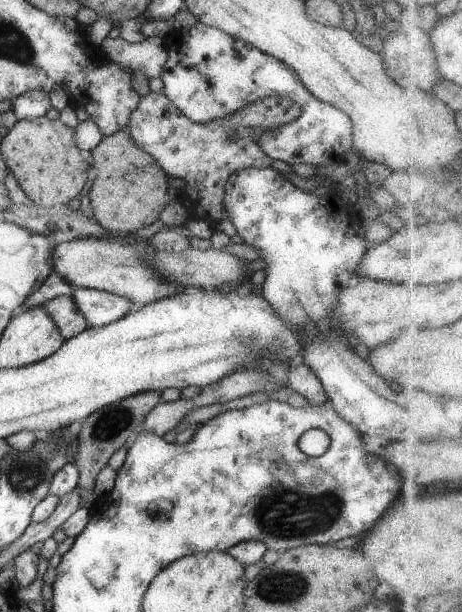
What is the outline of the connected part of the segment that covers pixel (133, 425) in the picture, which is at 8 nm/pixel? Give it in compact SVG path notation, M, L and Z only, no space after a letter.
M146 391L140 394L132 395L124 400L105 406L102 410L87 416L79 424L79 449L74 464L79 472L78 490L80 493L80 507L86 507L88 510L93 502L97 500L94 492L94 485L97 475L104 468L112 454L121 447L131 446L136 440L136 436L143 430L143 424L149 412L157 406L161 393L158 391Z

